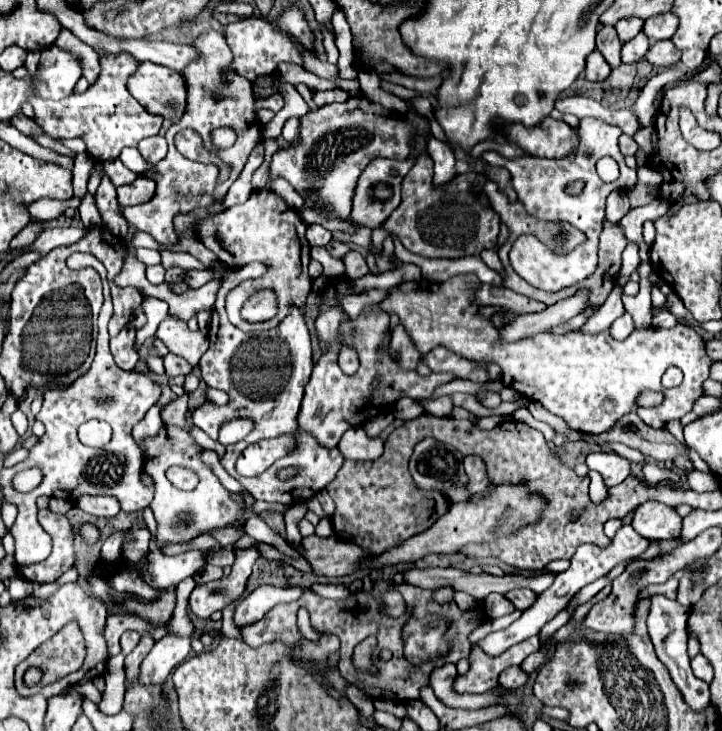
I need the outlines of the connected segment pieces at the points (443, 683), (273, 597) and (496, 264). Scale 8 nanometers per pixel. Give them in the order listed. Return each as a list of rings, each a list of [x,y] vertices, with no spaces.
[[[446,662],[444,666],[440,668],[434,668],[432,674],[430,674],[430,686],[436,694],[436,698],[448,706],[448,708],[462,708],[462,710],[480,710],[480,708],[486,708],[486,706],[492,706],[492,704],[498,704],[504,694],[508,690],[504,690],[502,686],[498,686],[496,690],[492,692],[486,692],[486,694],[458,694],[454,692],[452,688],[452,682],[454,682],[454,676],[456,676],[456,666]]]
[[[262,585],[247,594],[245,598],[238,600],[234,622],[236,624],[256,622],[277,604],[297,601],[301,595],[300,587],[279,588],[272,585]]]
[[[484,250],[480,256],[482,256],[482,260],[484,260],[492,270],[496,270],[496,272],[500,272],[500,275],[504,275],[502,262],[500,262],[500,258],[498,258],[498,254],[496,254],[494,250]]]

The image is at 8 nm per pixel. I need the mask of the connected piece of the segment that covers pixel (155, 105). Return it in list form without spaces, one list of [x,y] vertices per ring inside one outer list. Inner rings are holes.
[[[142,62],[130,76],[128,90],[152,114],[176,122],[186,108],[186,80],[180,72],[154,62]]]

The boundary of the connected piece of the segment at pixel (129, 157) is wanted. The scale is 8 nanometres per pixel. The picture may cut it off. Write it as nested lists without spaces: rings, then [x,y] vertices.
[[[126,148],[126,150],[122,150],[120,160],[122,160],[130,170],[136,170],[138,174],[142,174],[144,170],[148,170],[148,168],[150,168],[150,166],[148,166],[148,162],[138,154],[138,150],[136,150],[136,148]]]

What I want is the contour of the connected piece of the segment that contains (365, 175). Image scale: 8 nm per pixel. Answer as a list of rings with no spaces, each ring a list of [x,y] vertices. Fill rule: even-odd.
[[[374,158],[366,170],[362,170],[358,178],[358,186],[354,190],[354,202],[352,202],[352,212],[350,220],[366,226],[366,228],[378,228],[394,210],[394,206],[400,204],[400,184],[402,178],[408,174],[410,166],[414,164],[412,160],[388,160],[388,158]]]

